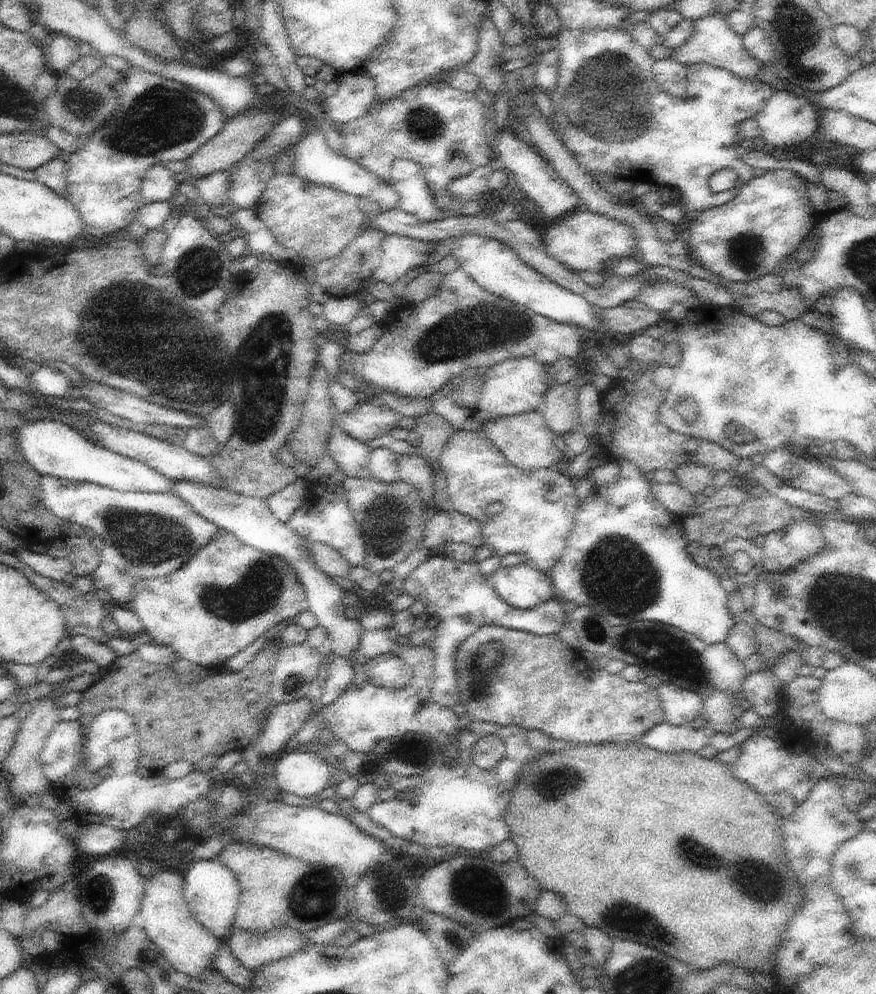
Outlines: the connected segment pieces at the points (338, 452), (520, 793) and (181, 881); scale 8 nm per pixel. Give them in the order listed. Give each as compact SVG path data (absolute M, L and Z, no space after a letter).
M337 422L331 428L327 454L335 460L337 468L345 474L345 478L361 478L367 480L371 476L369 460L371 460L371 448L367 448L363 442L351 438L345 434Z
M627 742L627 744L567 744L561 752L545 752L537 756L537 760L529 760L525 768L519 772L517 784L513 788L513 796L505 810L505 824L509 828L509 838L517 846L519 860L529 876L539 880L543 890L557 892L569 910L569 914L577 916L585 922L587 928L599 928L613 940L631 940L639 944L647 944L673 956L675 960L683 960L683 964L691 964L697 970L711 970L719 964L733 964L743 968L745 972L757 970L763 974L773 974L775 968L775 952L785 942L785 924L797 910L801 902L801 892L797 886L795 876L791 874L787 860L783 856L781 846L781 826L783 820L777 816L773 806L757 794L747 782L739 780L733 770L719 762L707 760L693 752L679 752L669 754L655 748L649 748L641 742Z
M161 868L157 870L145 884L145 896L137 916L141 918L143 932L147 938L163 950L163 956L171 964L171 968L187 974L189 978L199 978L209 966L213 966L221 940L213 936L213 932L205 930L193 916L185 900L185 876L177 870Z

